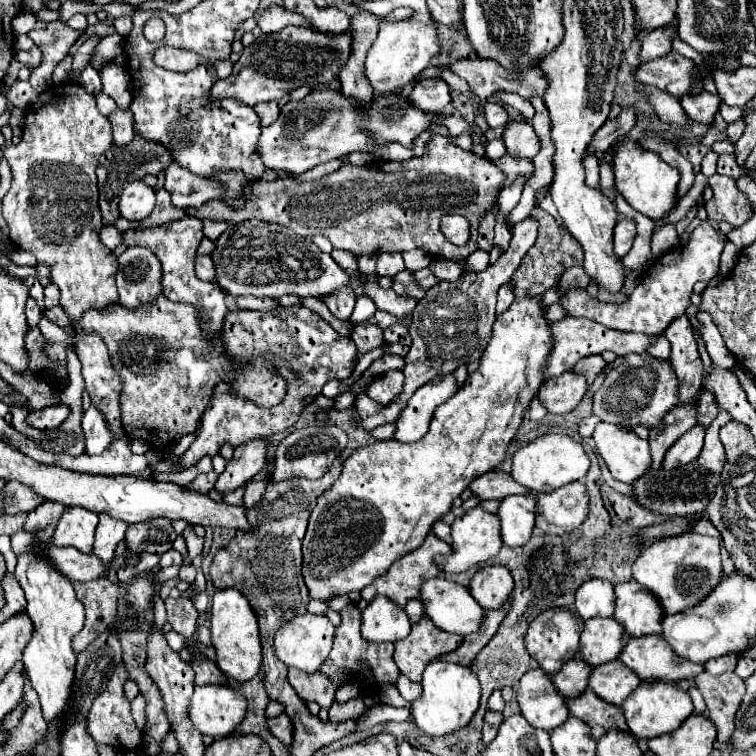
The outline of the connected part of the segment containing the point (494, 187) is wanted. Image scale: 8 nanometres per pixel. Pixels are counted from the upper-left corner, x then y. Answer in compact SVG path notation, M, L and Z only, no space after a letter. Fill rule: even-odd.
M433 135L429 139L429 149L425 151L423 157L411 157L407 161L379 161L379 163L367 163L363 167L353 167L353 165L341 165L335 173L325 175L315 181L297 181L297 179L277 179L277 181L257 181L251 185L247 193L251 193L247 207L241 211L227 209L223 201L209 201L201 209L187 209L187 215L199 217L199 219L219 219L219 221L247 221L247 219L259 219L267 223L279 223L283 227L293 229L301 237L313 237L313 235L323 235L333 243L333 249L345 249L351 251L353 255L379 255L387 251L411 251L411 249L423 249L431 257L443 257L449 261L465 259L473 251L477 251L477 235L475 231L479 229L479 221L493 211L497 205L497 195L503 187L505 173L489 159L479 157L471 151L465 151L457 145L453 145L447 137L443 135ZM457 213L463 215L471 221L471 239L465 247L455 247L451 245L445 235L439 231L439 221L443 215Z

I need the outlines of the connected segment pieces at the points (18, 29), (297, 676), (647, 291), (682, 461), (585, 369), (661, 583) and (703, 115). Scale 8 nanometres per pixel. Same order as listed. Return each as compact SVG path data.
M21 11L19 15L13 17L13 33L15 35L23 35L23 33L29 33L35 29L35 15L31 11Z
M289 669L287 673L287 681L291 683L291 687L297 691L297 695L303 701L317 701L319 707L329 709L331 703L335 701L335 683L323 675L323 673L303 673L299 669Z
M705 221L691 233L687 245L657 257L655 263L647 271L643 271L637 287L625 303L603 303L599 299L593 299L585 287L573 287L567 295L561 297L559 303L565 315L589 317L609 329L647 333L651 337L661 335L673 319L685 315L687 307L691 305L691 293L695 283L711 281L719 273L719 255L723 251L723 245L725 241L717 233L717 229L709 221Z
M695 425L683 437L679 437L679 441L675 441L673 447L670 447L665 455L663 467L673 469L691 463L695 457L699 457L703 449L703 441L705 441L705 429L703 425Z
M591 355L591 357L581 359L581 361L573 367L573 371L575 371L575 373L585 375L585 377L587 377L587 383L591 385L591 383L593 383L593 379L601 373L601 369L603 369L605 365L607 365L607 363L605 363L605 359L603 359L601 355Z
M687 531L679 537L667 537L663 541L653 541L645 545L633 563L633 579L657 597L665 617L683 613L703 601L723 577L719 539Z
M707 91L697 95L683 95L681 103L687 117L699 123L711 123L713 115L719 111L719 99Z

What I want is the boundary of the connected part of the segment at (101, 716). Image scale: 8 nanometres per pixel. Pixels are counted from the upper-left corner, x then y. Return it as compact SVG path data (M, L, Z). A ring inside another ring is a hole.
M119 665L109 683L107 683L107 689L103 693L99 693L95 699L93 699L93 705L91 705L91 711L89 711L89 733L91 737L99 743L99 745L111 745L111 747L117 747L117 749L127 749L127 751L139 751L143 745L143 733L137 729L133 717L131 717L131 709L129 709L129 699L125 697L125 691L123 691L123 685L125 681L129 679L129 673L125 669L125 665Z

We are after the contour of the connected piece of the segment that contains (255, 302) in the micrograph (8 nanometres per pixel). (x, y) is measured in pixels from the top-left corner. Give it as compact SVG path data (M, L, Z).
M237 297L237 307L239 309L255 309L255 311L267 311L267 309L275 309L279 307L279 303L275 299L259 299L259 297Z

